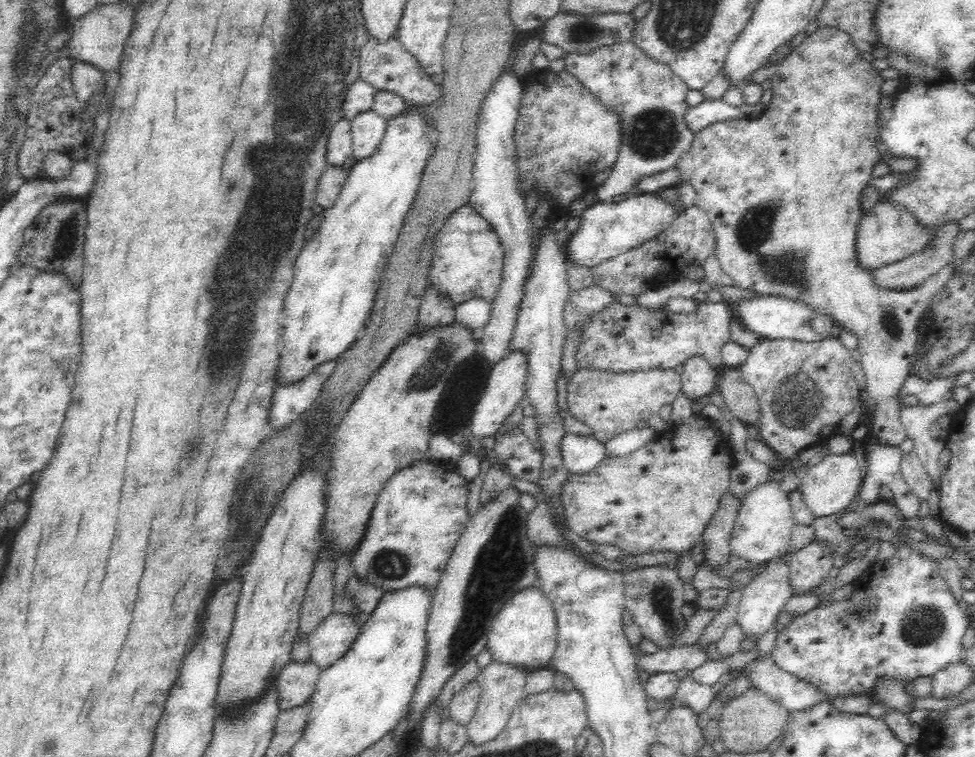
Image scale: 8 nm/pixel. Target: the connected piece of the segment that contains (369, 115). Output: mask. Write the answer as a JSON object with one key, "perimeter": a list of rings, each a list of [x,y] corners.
{"perimeter":[[[370,110],[361,112],[351,121],[353,158],[362,160],[372,156],[384,136],[386,118]]]}

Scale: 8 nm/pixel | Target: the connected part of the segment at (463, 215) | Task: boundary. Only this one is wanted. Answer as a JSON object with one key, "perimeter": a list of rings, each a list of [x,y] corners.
{"perimeter":[[[466,204],[457,208],[437,232],[431,260],[429,283],[448,295],[454,305],[475,297],[491,303],[503,276],[505,250],[492,225],[477,210]]]}

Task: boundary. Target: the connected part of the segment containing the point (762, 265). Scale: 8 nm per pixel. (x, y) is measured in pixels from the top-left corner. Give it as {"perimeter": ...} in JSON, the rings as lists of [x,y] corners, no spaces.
{"perimeter":[[[818,27],[816,32],[804,38],[804,40],[788,55],[778,66],[776,74],[771,76],[772,100],[766,105],[765,110],[756,120],[737,120],[730,118],[724,122],[716,122],[706,126],[702,130],[694,132],[694,138],[690,142],[690,148],[674,162],[672,169],[680,173],[680,181],[690,183],[696,193],[695,205],[700,207],[708,215],[715,232],[716,250],[715,254],[719,260],[721,270],[734,280],[734,285],[746,290],[756,290],[760,295],[775,295],[788,299],[798,300],[808,304],[808,307],[819,314],[830,315],[836,325],[843,329],[852,331],[858,337],[860,343],[861,359],[860,369],[866,374],[866,387],[868,388],[868,406],[866,410],[872,411],[872,416],[868,420],[868,435],[879,438],[880,442],[887,442],[892,446],[899,446],[908,438],[904,425],[900,421],[901,409],[903,408],[902,398],[898,397],[898,390],[908,376],[911,375],[914,358],[918,352],[920,334],[918,325],[922,321],[923,315],[929,310],[930,304],[936,300],[936,296],[946,288],[948,280],[955,274],[955,269],[948,265],[937,274],[930,276],[925,282],[917,285],[914,289],[884,289],[875,286],[873,282],[873,271],[863,270],[856,263],[854,248],[856,248],[856,228],[858,222],[863,217],[860,209],[860,194],[862,189],[867,187],[868,180],[872,176],[872,168],[880,160],[880,152],[876,149],[876,142],[880,142],[878,136],[878,104],[880,104],[880,84],[883,80],[879,76],[878,70],[873,70],[870,64],[862,59],[860,51],[854,47],[848,34],[842,30],[832,27]]]}

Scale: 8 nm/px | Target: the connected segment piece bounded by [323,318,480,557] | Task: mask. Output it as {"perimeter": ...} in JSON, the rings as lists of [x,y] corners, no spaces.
{"perimeter":[[[455,318],[454,322],[450,322],[450,324],[446,325],[447,326],[429,329],[428,331],[422,331],[422,329],[416,328],[415,332],[405,342],[398,344],[396,348],[392,348],[392,352],[388,354],[388,358],[382,362],[382,366],[380,366],[380,368],[372,374],[370,380],[364,384],[364,388],[360,390],[360,394],[358,394],[355,402],[352,402],[352,405],[348,408],[344,418],[342,418],[338,425],[334,439],[332,440],[331,459],[329,460],[329,467],[327,468],[327,487],[325,488],[325,505],[327,509],[323,520],[323,546],[324,543],[326,543],[335,554],[348,554],[349,557],[350,552],[360,545],[363,538],[362,536],[364,536],[364,530],[366,530],[366,524],[368,524],[368,520],[370,520],[372,508],[374,508],[380,490],[382,490],[386,481],[404,467],[410,466],[413,462],[429,456],[429,438],[432,435],[432,428],[430,428],[430,426],[432,426],[432,422],[434,422],[434,420],[432,420],[432,418],[434,418],[434,410],[443,396],[442,393],[446,388],[446,384],[453,376],[454,370],[456,370],[462,362],[476,356],[480,351],[480,344],[478,344],[479,338],[477,338],[479,331],[472,331],[472,329],[464,327],[463,324],[456,322]]]}

